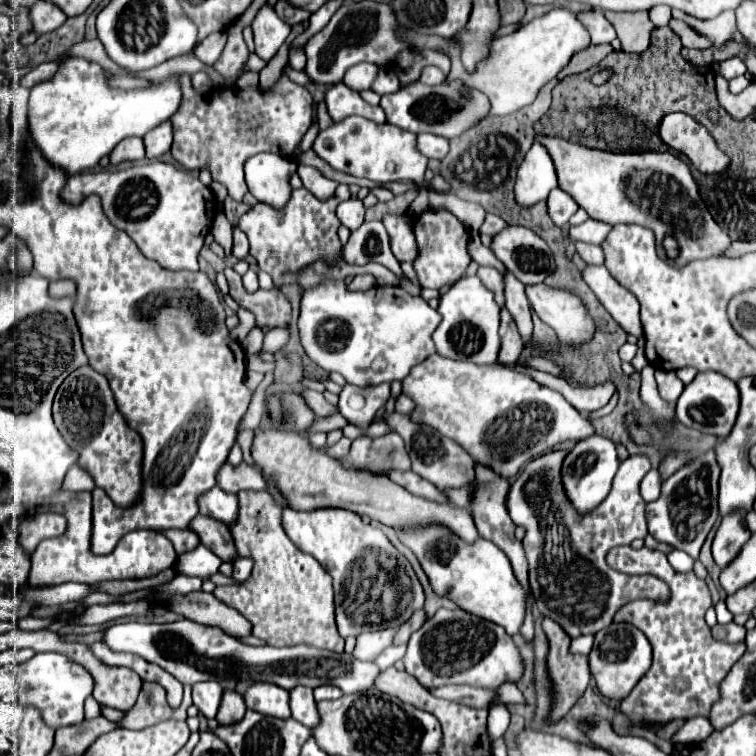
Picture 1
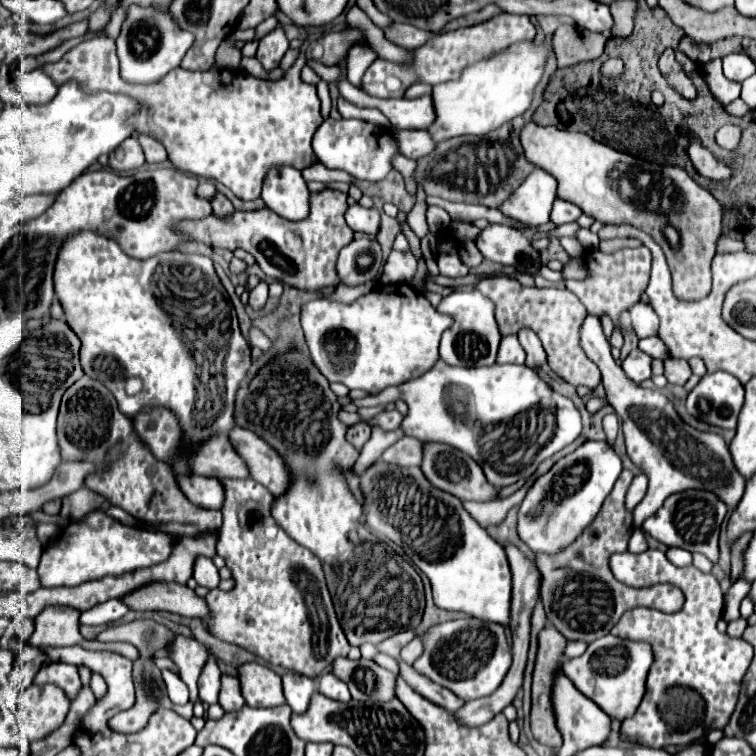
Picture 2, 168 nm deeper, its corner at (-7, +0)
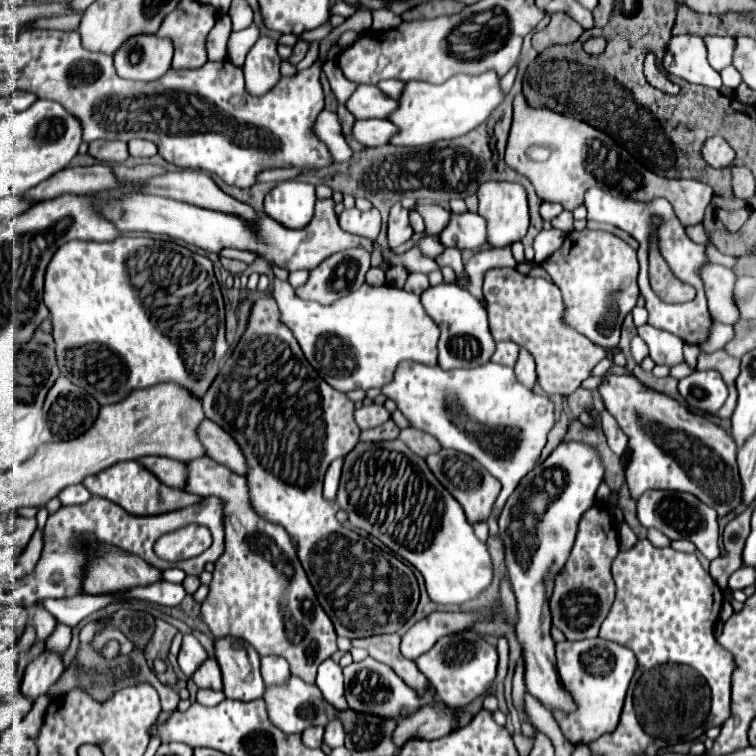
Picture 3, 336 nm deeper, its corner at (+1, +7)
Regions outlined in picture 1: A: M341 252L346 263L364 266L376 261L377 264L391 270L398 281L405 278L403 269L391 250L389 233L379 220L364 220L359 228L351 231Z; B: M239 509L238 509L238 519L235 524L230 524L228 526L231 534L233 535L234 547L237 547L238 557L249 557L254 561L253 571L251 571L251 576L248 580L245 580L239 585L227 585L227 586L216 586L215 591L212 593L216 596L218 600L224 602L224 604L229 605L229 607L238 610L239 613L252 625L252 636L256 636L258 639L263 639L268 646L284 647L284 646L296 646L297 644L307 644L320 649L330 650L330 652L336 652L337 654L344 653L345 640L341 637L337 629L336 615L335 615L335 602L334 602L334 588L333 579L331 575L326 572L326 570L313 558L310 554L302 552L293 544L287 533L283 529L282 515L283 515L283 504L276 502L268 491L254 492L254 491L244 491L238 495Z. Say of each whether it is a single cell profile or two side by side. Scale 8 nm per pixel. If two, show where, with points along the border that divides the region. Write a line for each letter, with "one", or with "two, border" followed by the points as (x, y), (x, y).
A: one
B: one

